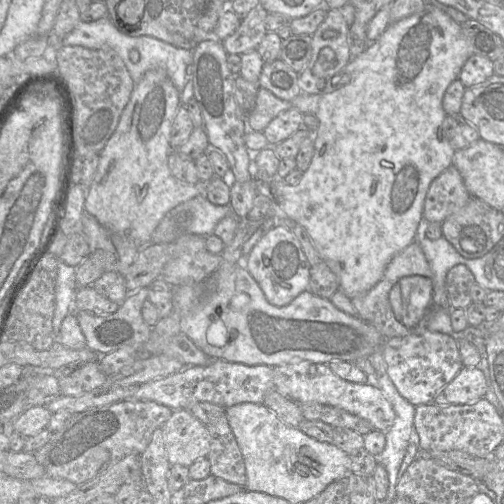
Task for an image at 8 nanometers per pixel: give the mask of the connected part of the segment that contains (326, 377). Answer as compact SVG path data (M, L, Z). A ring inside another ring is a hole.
M301 361L273 368L275 390L302 403L318 403L341 408L370 422L373 429L387 431L394 423L395 412L381 390L369 382L353 383L336 375L327 364Z

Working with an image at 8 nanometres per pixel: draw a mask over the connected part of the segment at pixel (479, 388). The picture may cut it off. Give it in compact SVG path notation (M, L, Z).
M463 367L454 379L438 392L433 403L440 406L466 404L484 398L488 391L487 379L480 369Z

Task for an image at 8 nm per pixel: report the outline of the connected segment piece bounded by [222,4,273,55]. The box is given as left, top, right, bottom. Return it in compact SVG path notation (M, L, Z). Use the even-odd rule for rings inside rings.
M261 4L253 8L244 18L242 18L237 30L222 41L226 52L231 55L243 54L248 51L256 51L257 46L260 44L264 36L267 33L273 33L268 32L264 26L264 20L268 14L269 12L265 10Z

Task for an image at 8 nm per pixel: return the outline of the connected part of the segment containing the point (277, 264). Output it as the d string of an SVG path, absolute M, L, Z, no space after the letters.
M283 226L269 229L247 255L247 270L259 284L267 301L274 306L285 306L307 290L310 264L297 237Z

